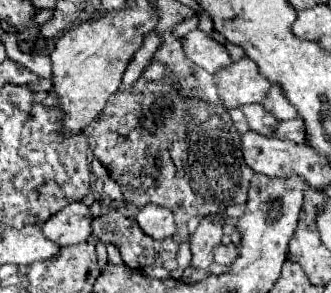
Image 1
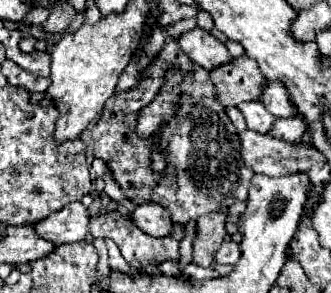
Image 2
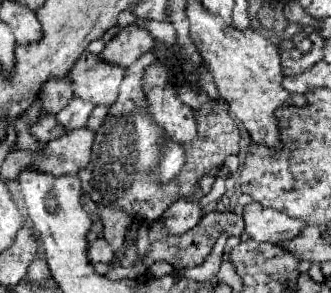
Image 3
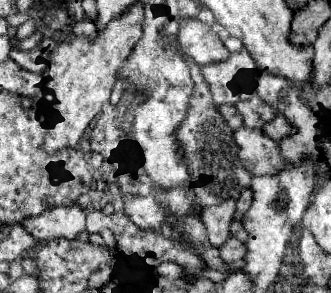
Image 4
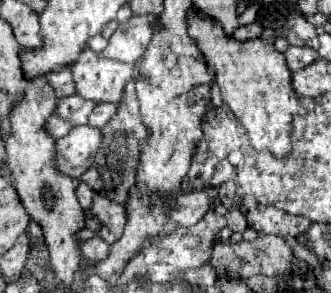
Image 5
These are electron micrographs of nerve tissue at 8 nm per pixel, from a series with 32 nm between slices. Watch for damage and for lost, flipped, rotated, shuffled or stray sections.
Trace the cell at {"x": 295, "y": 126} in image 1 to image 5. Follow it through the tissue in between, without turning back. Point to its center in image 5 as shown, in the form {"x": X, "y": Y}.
{"x": 57, "y": 128}

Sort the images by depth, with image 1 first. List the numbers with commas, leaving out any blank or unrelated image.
1, 2, 3, 4, 5

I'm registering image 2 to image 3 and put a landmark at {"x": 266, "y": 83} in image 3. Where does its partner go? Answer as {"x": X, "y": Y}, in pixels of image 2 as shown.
{"x": 64, "y": 83}

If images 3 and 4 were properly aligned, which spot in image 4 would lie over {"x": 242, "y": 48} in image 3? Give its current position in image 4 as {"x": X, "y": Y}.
{"x": 88, "y": 48}

